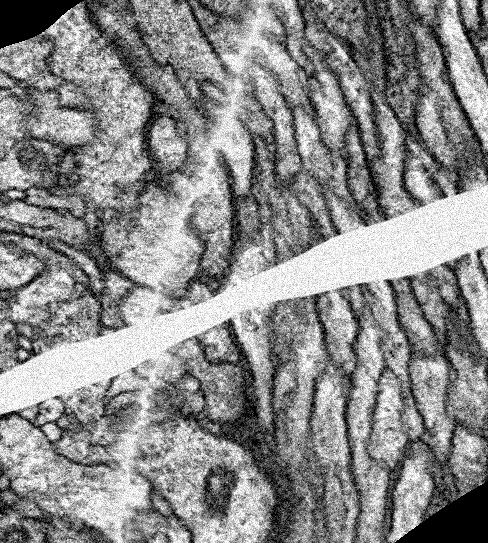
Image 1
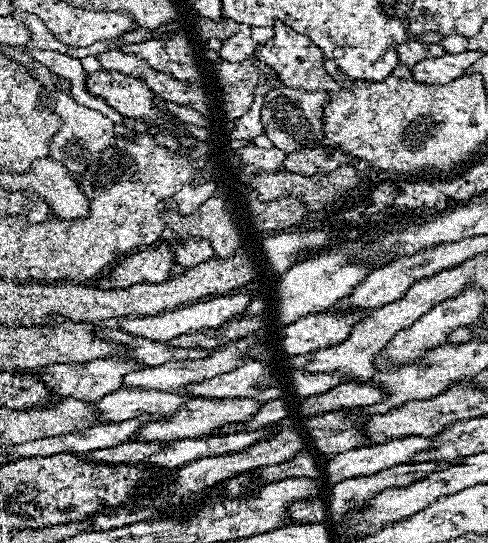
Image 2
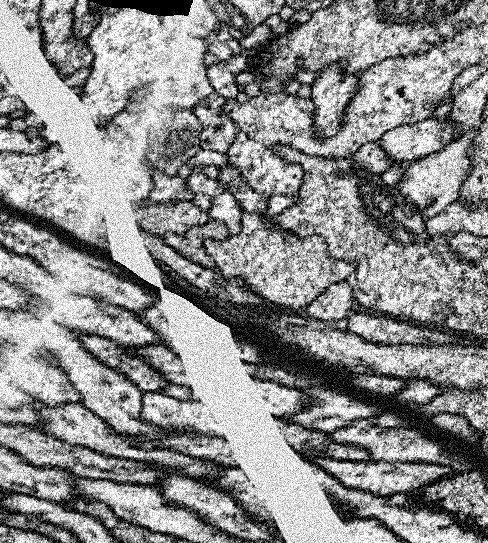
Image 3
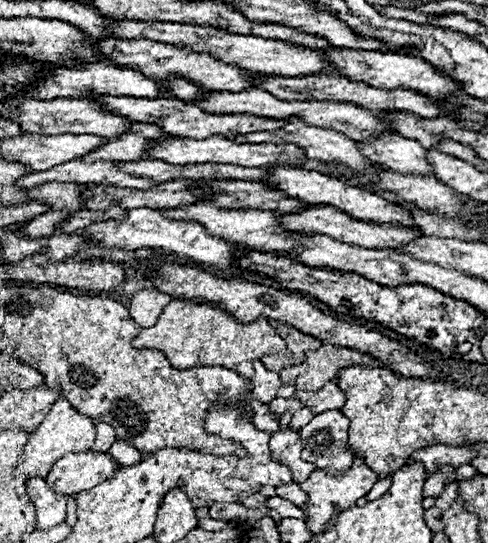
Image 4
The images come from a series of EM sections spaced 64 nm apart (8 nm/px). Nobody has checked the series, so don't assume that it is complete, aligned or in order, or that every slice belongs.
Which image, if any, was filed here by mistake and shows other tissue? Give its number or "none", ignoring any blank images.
none

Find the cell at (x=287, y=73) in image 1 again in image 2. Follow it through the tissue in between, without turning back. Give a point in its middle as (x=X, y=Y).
(x=122, y=404)

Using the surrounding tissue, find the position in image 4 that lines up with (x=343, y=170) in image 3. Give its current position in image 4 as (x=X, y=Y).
(x=160, y=435)

